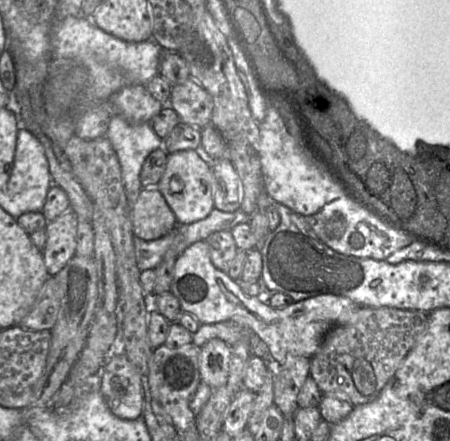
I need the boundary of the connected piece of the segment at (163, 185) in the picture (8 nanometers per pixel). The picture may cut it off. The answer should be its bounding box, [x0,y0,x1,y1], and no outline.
[157,150,215,224]

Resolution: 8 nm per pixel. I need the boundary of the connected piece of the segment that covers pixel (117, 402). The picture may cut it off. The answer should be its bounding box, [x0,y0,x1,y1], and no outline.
[99,353,143,420]

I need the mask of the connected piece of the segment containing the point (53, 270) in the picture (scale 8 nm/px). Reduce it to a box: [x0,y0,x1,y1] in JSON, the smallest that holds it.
[42,211,78,276]

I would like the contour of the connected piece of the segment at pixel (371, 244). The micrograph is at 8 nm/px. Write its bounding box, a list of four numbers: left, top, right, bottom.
[306,195,417,260]

